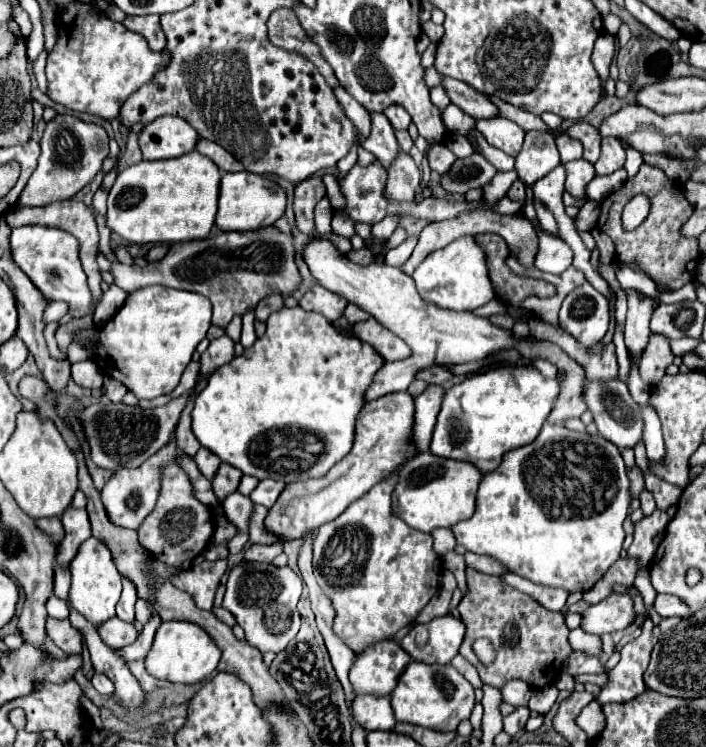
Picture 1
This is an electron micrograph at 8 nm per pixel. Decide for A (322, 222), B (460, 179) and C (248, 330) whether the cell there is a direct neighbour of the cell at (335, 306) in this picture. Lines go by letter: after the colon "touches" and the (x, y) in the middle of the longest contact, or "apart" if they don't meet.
A: apart
B: apart
C: apart

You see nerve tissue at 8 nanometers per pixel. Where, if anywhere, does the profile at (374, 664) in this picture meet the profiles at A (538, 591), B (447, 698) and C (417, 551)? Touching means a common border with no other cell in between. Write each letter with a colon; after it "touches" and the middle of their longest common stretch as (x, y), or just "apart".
A: apart
B: touches (399, 676)
C: touches (373, 644)

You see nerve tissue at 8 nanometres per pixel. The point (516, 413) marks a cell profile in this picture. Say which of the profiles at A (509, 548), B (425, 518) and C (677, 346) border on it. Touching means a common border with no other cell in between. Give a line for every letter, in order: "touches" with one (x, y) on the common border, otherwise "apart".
A: touches (516, 448)
B: touches (457, 459)
C: apart

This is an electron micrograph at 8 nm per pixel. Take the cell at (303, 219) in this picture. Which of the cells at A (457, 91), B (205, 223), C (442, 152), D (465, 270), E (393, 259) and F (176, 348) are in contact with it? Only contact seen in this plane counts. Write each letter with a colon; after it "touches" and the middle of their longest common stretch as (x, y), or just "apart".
A: apart
B: apart
C: apart
D: apart
E: apart
F: apart

